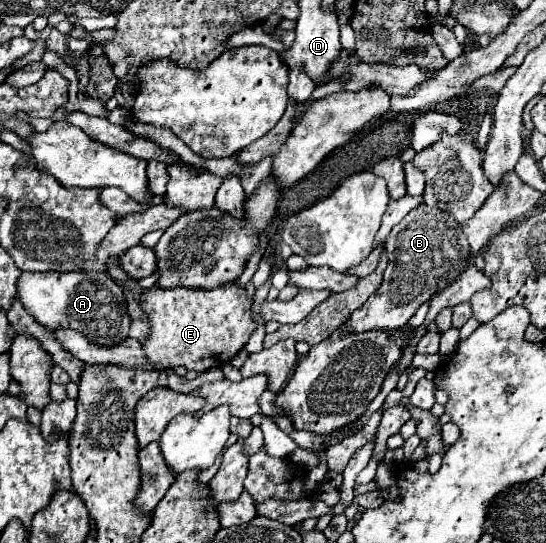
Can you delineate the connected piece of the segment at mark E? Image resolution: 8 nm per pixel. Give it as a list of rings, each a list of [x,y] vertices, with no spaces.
[[[227,283],[213,291],[185,291],[185,287],[161,291],[159,287],[153,287],[139,297],[139,303],[151,325],[149,337],[141,347],[153,371],[175,367],[205,371],[213,367],[213,363],[225,365],[245,347],[255,329],[251,299],[245,289],[235,283]]]

